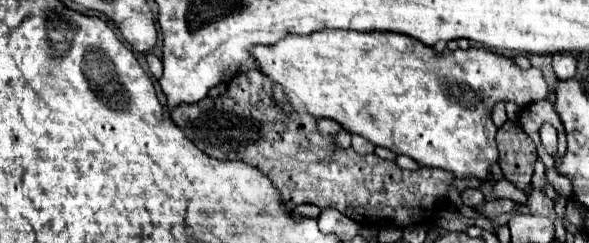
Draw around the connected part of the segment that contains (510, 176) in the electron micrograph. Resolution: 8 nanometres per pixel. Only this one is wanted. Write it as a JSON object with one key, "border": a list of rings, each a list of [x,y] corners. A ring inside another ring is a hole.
{"border":[[[506,122],[496,136],[498,150],[500,150],[500,168],[504,172],[504,178],[516,184],[520,190],[528,188],[534,164],[536,164],[536,148],[516,122]]]}

